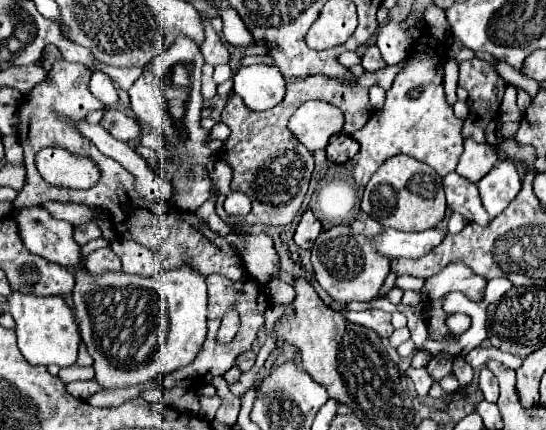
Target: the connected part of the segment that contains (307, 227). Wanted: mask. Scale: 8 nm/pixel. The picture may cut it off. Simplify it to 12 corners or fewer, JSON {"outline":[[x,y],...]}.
{"outline":[[311,210],[301,216],[295,244],[311,248],[321,232],[321,222]]}

